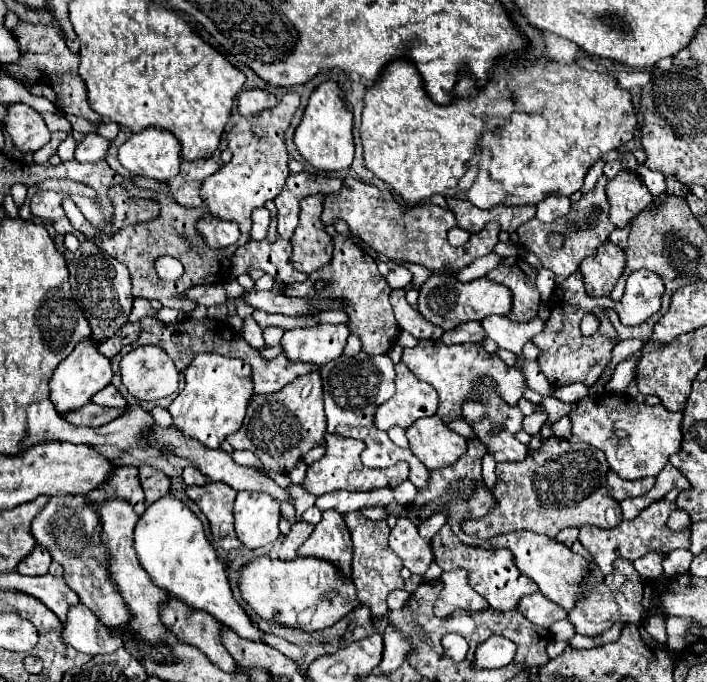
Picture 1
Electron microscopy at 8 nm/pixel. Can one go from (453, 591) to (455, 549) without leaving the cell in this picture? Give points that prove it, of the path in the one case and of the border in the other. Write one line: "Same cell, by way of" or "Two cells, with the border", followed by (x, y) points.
Two cells, with the border (443, 572), (450, 572), (456, 569), (465, 569), (468, 574), (470, 585), (486, 601), (488, 601), (488, 603), (490, 604), (490, 608)

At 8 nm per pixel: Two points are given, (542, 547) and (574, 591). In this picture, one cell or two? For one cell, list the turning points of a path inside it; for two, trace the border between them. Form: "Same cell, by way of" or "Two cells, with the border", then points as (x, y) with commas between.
Same cell, by way of (566, 586)

